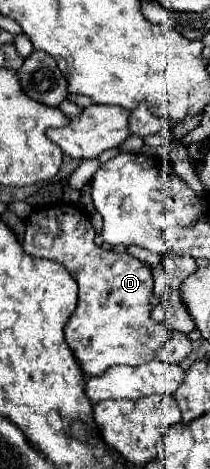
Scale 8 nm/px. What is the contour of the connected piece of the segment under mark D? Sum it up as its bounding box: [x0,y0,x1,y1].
[23,204,171,376]

